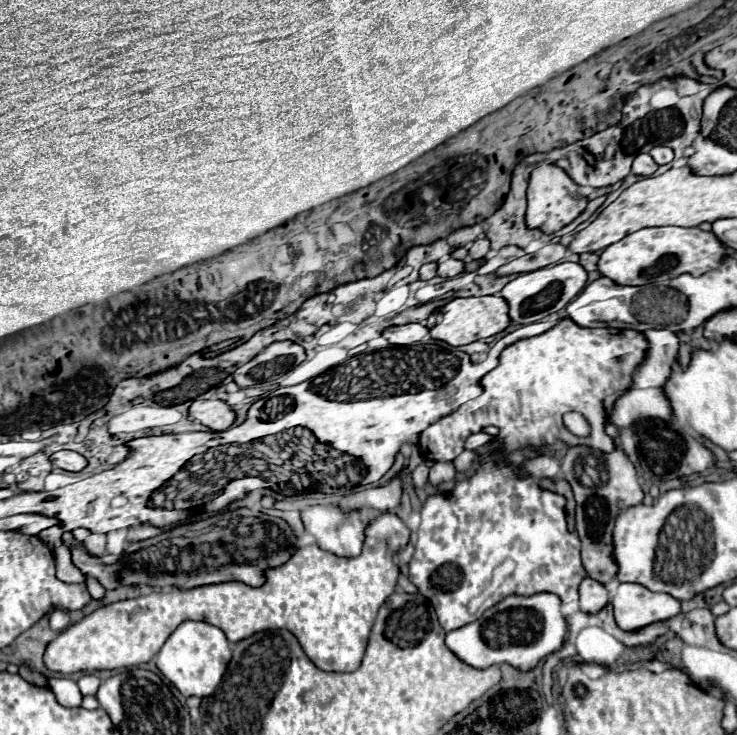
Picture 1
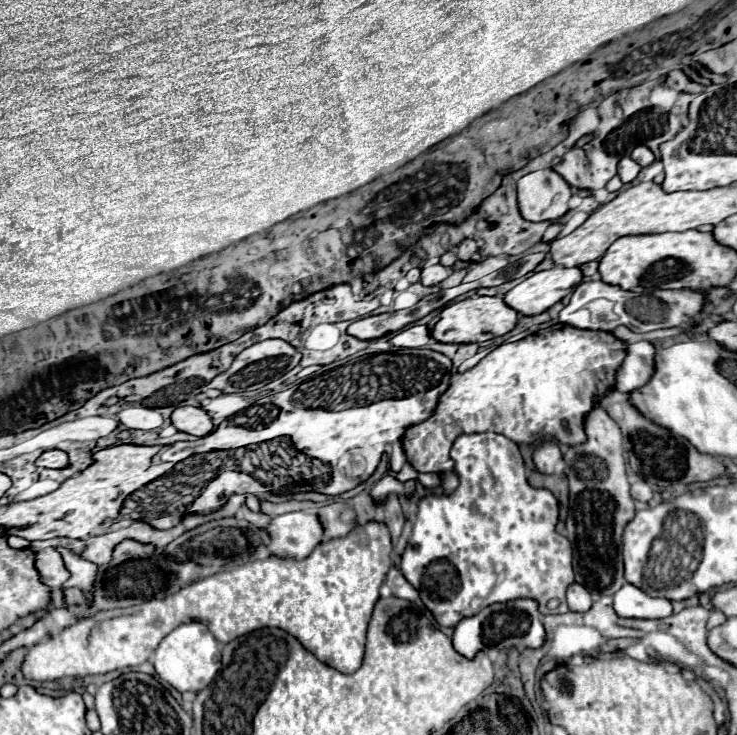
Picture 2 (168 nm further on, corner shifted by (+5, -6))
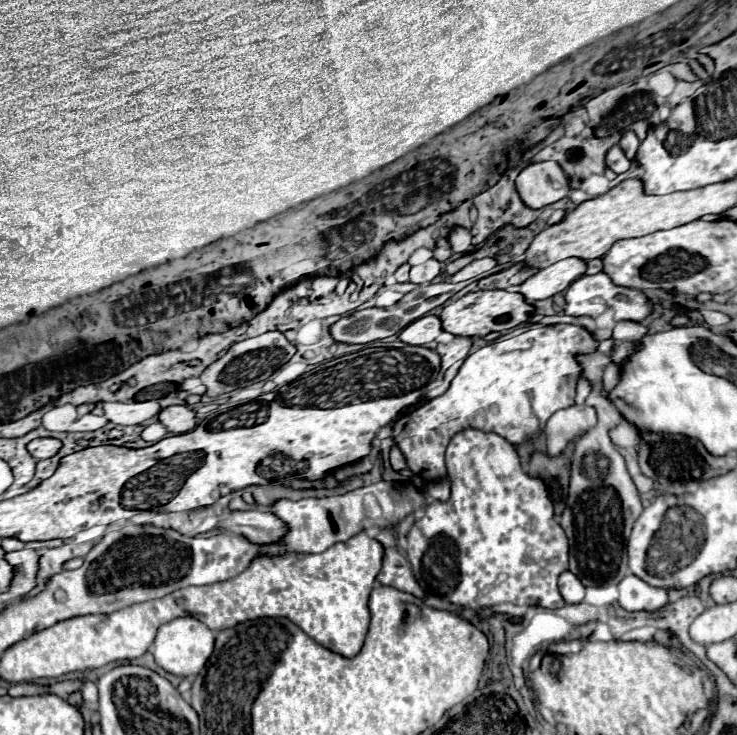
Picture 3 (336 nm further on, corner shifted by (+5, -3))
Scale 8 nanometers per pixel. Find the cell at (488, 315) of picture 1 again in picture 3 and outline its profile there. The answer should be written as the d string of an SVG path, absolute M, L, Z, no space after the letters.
M479 290L473 294L465 294L463 298L451 302L441 312L443 330L455 334L455 336L487 336L489 332L503 332L513 330L521 324L525 324L533 314L533 304L525 302L525 298L517 292L507 290Z

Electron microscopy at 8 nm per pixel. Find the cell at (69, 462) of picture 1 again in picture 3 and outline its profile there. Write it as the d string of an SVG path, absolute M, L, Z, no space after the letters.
M35 438L35 440L31 440L29 444L27 444L27 452L33 456L33 458L37 458L37 460L41 460L41 458L51 458L53 454L57 454L59 452L59 448L61 448L61 440L57 440L57 438Z

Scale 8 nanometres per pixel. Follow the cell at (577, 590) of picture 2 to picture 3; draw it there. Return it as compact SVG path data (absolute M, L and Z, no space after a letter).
M565 570L559 576L559 592L567 604L579 604L585 596L585 586L579 582L579 578L575 574Z

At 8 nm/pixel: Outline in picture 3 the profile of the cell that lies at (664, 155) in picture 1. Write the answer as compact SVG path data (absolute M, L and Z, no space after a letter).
M623 132L623 140L619 140L619 146L623 148L625 156L631 160L631 158L635 158L635 152L637 152L637 146L639 146L639 138L633 132Z

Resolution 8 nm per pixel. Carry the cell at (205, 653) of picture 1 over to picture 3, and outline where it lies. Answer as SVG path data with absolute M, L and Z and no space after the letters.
M193 616L175 618L159 628L153 642L153 656L163 670L177 676L189 676L189 674L197 674L205 666L205 662L213 652L213 642L215 642L215 634L197 618Z

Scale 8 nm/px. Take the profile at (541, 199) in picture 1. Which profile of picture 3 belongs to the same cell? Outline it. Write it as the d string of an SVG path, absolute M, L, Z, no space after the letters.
M557 162L529 164L515 180L521 200L529 208L543 208L569 194L569 180Z

